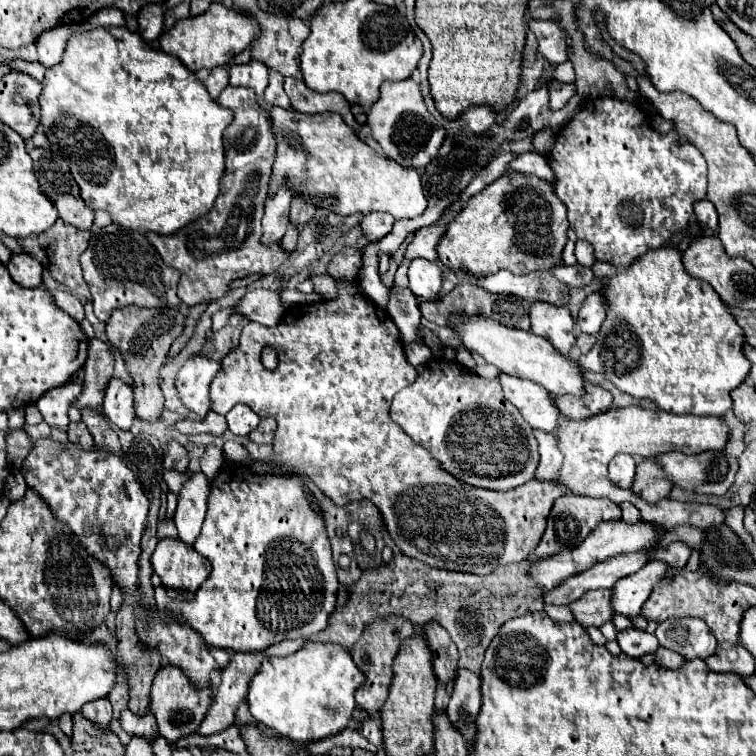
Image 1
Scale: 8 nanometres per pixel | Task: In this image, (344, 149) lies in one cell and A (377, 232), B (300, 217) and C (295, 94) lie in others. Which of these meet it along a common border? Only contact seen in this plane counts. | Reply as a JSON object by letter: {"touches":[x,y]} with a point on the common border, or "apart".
{"A":{"touches":[380,212]},"B":{"touches":[305,200]},"C":{"touches":[326,111]}}

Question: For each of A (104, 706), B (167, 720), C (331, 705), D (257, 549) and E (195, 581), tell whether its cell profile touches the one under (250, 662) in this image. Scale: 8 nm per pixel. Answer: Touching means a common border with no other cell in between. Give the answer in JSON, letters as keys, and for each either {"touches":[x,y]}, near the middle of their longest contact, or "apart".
{"A":"apart","B":{"touches":[207,711]},"C":{"touches":[252,676]},"D":{"touches":[249,651]},"E":"apart"}

